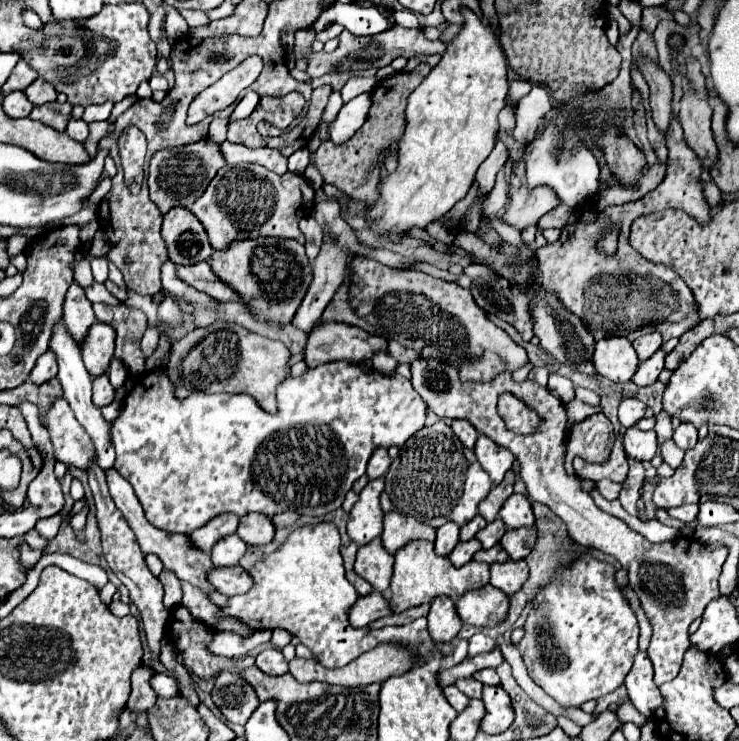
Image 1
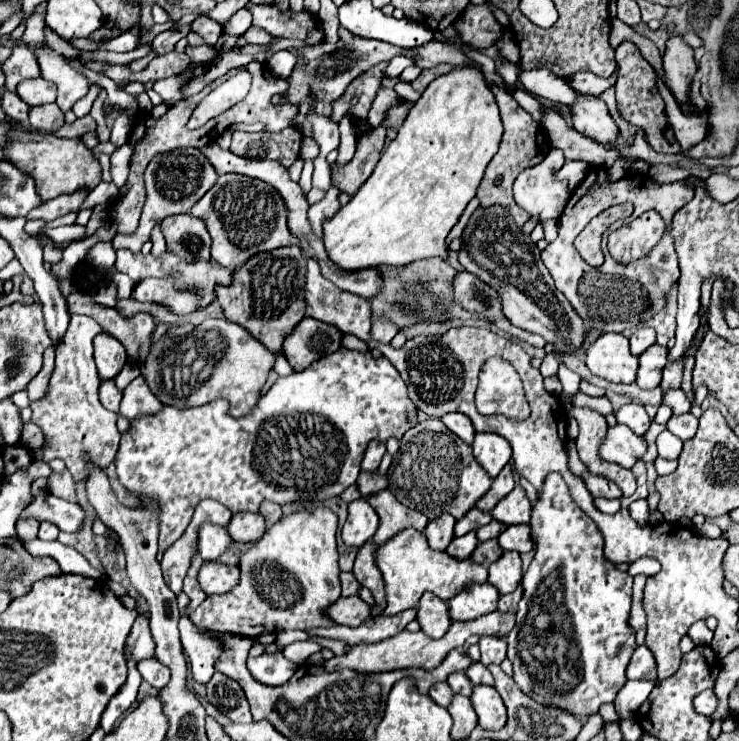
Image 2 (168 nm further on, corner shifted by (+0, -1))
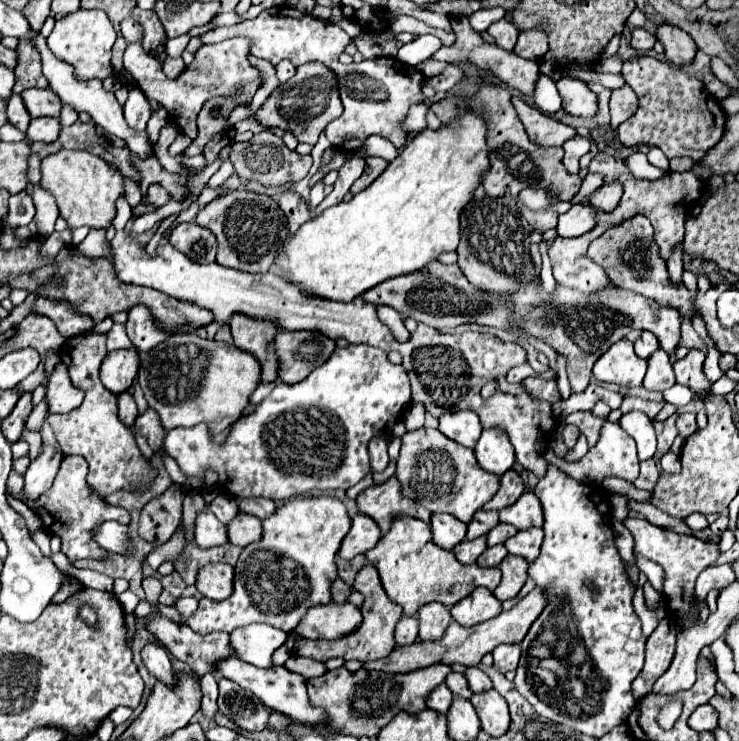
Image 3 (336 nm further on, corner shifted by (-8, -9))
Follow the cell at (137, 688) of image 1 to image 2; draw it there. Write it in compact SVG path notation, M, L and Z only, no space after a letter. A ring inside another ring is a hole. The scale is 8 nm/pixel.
M137 607L137 611L141 613L141 617L135 621L135 625L125 641L125 653L129 653L129 657L135 663L139 663L143 659L153 659L153 651L155 651L153 637L149 633L149 623L143 617L143 611L139 607Z

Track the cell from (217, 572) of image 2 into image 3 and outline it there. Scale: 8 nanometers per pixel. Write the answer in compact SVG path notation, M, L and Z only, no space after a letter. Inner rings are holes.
M207 563L199 569L195 587L213 601L223 601L233 591L233 567L227 563Z

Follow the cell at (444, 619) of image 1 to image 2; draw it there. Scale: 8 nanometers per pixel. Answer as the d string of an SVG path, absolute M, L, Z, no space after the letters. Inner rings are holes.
M423 593L421 601L419 601L417 621L421 623L421 629L431 639L441 639L451 627L451 617L449 617L447 603L441 601L433 593Z

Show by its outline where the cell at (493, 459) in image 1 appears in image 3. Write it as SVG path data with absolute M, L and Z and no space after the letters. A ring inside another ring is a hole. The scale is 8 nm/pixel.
M499 427L483 429L477 445L475 445L475 457L481 469L501 475L509 471L515 463L515 449L507 437L507 433Z

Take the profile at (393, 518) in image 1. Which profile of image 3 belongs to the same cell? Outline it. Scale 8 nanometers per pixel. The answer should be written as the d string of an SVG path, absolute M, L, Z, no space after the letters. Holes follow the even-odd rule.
M395 475L381 485L371 485L361 491L361 495L357 495L357 509L371 517L379 525L381 533L389 531L395 515L413 515L425 523L431 521L431 513L425 507L401 493L401 483Z

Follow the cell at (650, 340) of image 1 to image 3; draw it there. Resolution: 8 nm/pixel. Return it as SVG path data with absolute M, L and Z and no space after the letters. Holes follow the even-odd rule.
M643 331L641 333L641 337L635 341L635 353L639 355L639 357L643 357L643 359L647 359L653 351L657 351L659 349L659 341L657 341L657 337L653 335L653 333L649 333L649 331Z

